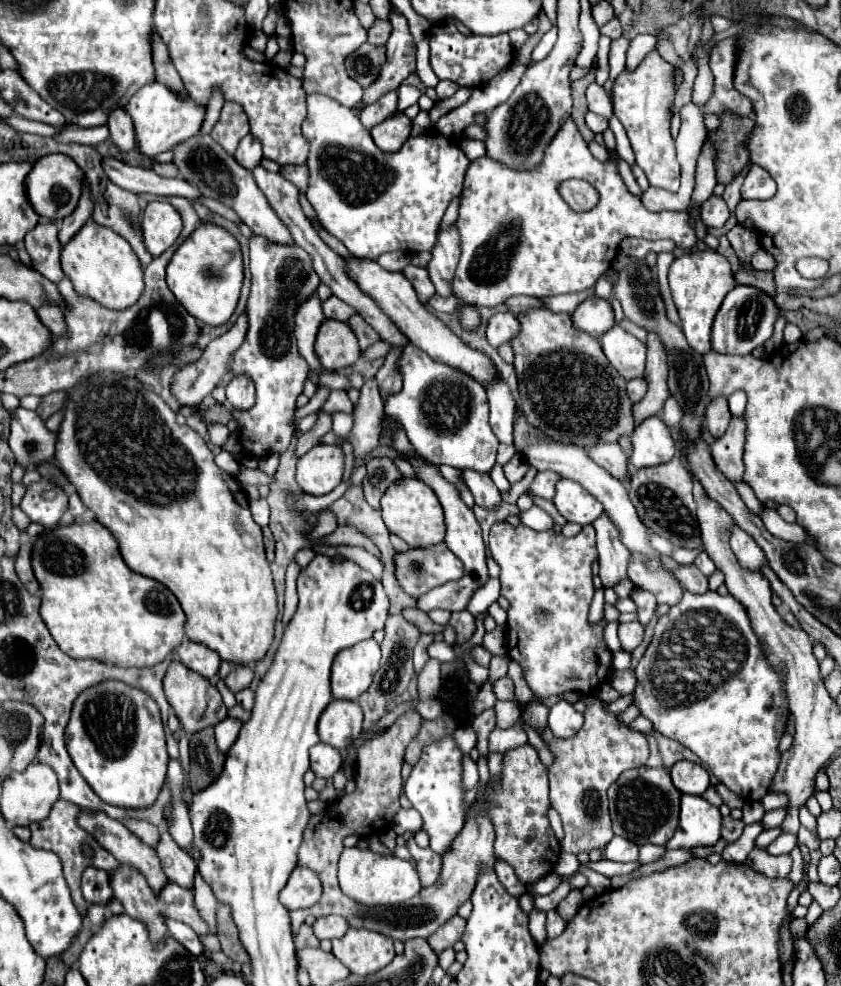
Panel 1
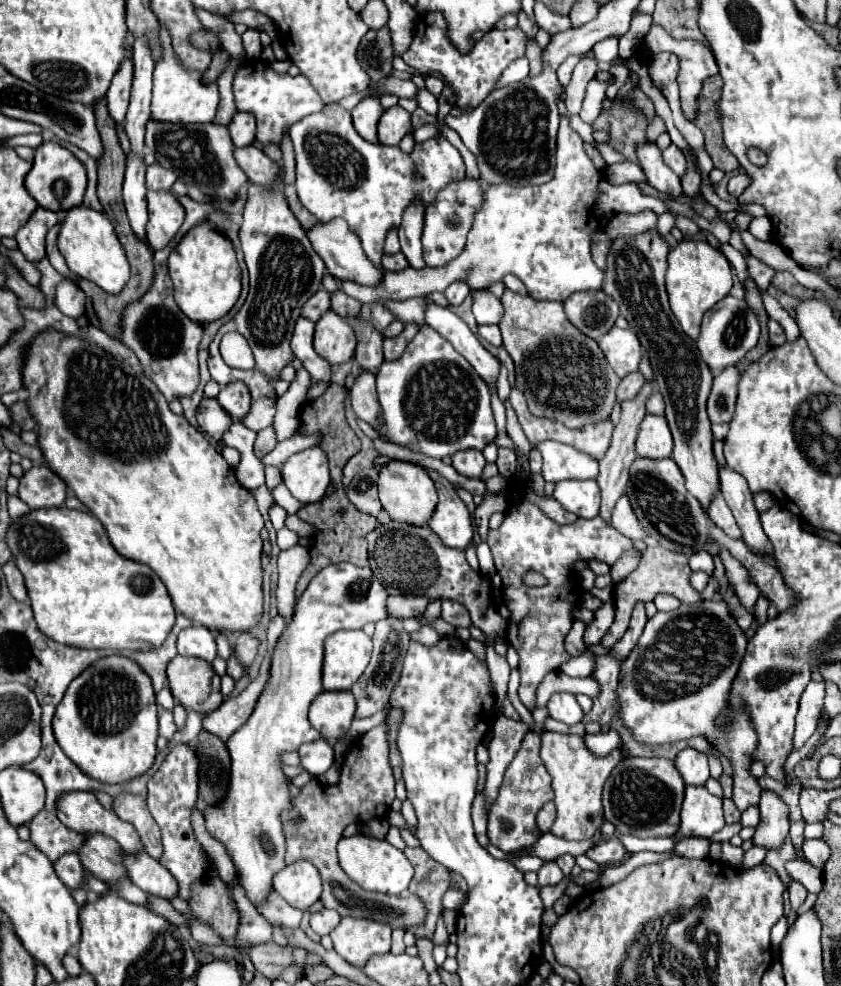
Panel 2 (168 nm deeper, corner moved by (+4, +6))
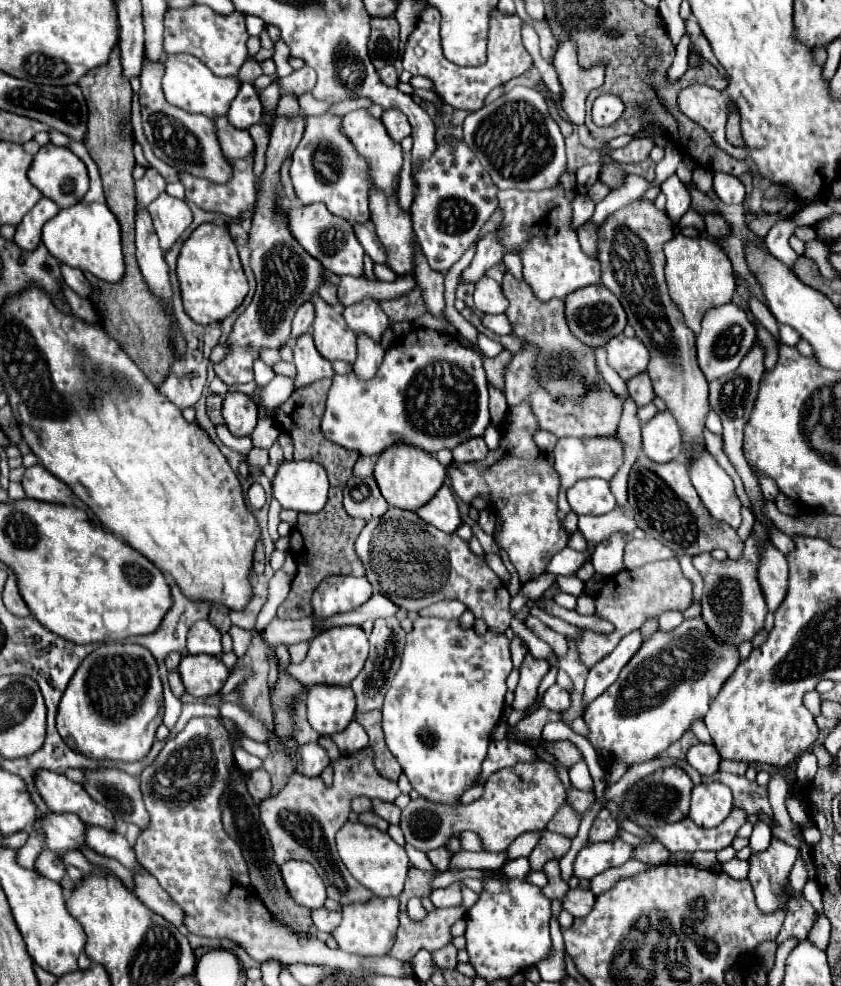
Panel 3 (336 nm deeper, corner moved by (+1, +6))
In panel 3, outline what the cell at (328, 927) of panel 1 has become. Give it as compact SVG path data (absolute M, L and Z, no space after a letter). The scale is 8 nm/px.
M317 908L311 910L311 920L317 930L321 932L333 932L341 924L341 910L327 910L327 908Z

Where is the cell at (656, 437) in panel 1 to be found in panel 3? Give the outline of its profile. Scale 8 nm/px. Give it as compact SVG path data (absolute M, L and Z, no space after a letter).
M659 412L643 426L643 452L653 462L671 462L681 450L681 430L671 412Z

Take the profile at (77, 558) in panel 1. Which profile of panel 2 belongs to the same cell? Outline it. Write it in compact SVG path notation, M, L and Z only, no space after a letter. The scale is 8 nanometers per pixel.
M70 508L34 510L12 522L6 542L24 574L38 628L58 644L88 650L113 650L113 653L123 650L146 652L158 648L170 634L176 612L166 586L146 564L122 558L110 544L102 522L90 512Z

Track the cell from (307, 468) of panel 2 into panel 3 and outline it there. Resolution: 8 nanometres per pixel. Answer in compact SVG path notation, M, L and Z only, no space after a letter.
M301 460L301 462L283 462L275 472L273 480L273 498L285 510L293 512L319 512L327 502L329 480L325 468L317 462Z

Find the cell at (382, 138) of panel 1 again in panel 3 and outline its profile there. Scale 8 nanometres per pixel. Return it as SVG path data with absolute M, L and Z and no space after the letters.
M385 110L381 118L383 126L387 128L387 134L395 140L401 142L405 136L411 136L411 124L403 112L397 110Z

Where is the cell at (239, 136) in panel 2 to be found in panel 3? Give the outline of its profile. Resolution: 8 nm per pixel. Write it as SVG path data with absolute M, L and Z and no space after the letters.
M241 84L239 94L231 102L227 118L235 128L247 130L249 126L261 122L261 110L263 106L261 106L261 100L255 88L251 84Z

